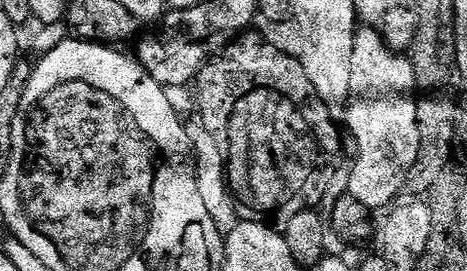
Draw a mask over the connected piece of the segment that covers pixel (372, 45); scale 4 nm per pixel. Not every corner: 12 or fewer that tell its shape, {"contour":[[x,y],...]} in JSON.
{"contour":[[374,29],[350,57],[347,195],[387,209],[418,162],[416,71]]}

